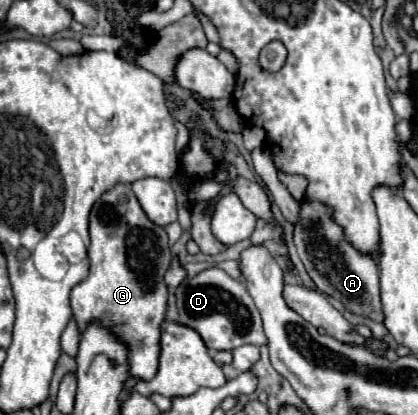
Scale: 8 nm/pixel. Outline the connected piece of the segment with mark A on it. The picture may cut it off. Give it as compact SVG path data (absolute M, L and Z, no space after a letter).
M302 201L298 221L294 223L294 245L310 279L322 293L338 299L354 315L376 323L384 321L376 257L348 243L344 229L332 219L332 207L320 201Z

